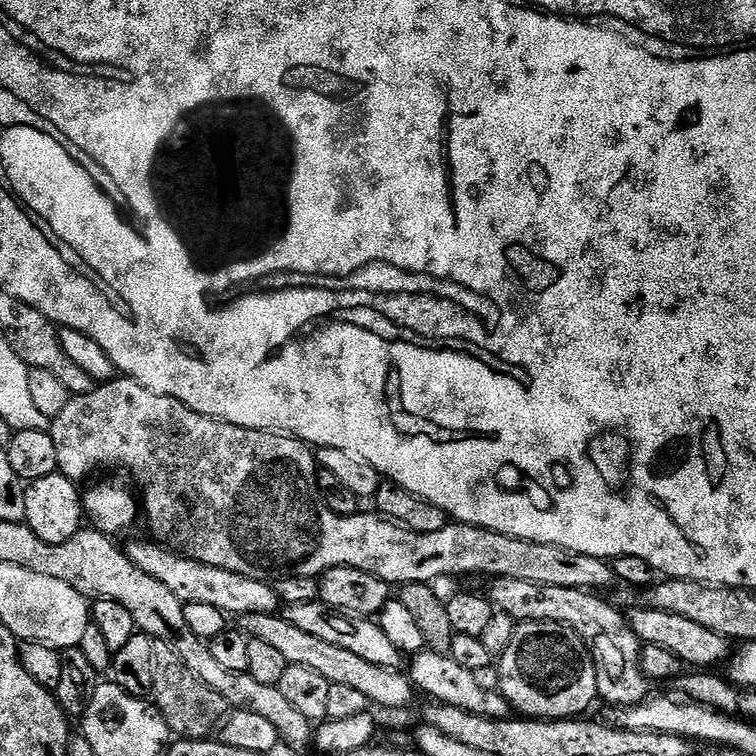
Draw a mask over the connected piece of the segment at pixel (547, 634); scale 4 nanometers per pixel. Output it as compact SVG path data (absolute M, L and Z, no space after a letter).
M526 620L517 623L510 644L498 656L498 666L499 662L498 690L521 717L534 720L570 720L583 717L587 713L584 711L592 703L597 703L600 673L596 658L592 655L587 640L578 635L569 624L553 620Z

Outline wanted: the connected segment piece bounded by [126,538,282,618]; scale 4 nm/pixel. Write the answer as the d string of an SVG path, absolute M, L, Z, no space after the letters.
M136 538L132 545L127 546L126 553L143 572L158 578L158 582L170 588L172 593L185 604L206 602L208 606L218 606L226 614L237 612L237 617L240 618L250 614L270 616L279 609L276 607L281 607L280 595L268 580L255 580L226 568L198 562L191 556L181 554L163 543L157 542L155 546L144 546L144 538Z

